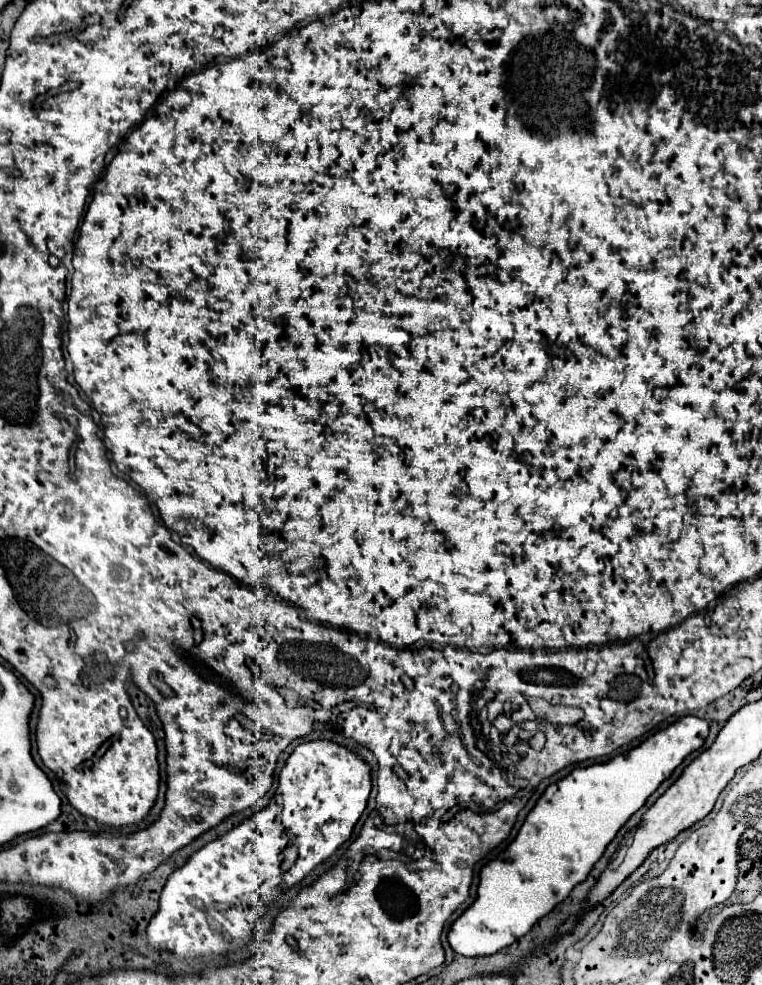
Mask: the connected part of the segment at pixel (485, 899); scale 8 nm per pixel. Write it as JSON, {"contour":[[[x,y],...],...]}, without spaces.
{"contour":[[[684,716],[648,736],[630,752],[602,764],[576,768],[566,778],[550,784],[528,812],[514,842],[498,854],[498,860],[490,860],[480,870],[478,898],[448,932],[452,950],[462,956],[490,956],[528,934],[576,884],[586,880],[608,842],[674,768],[704,744],[706,736],[706,720]]]}

